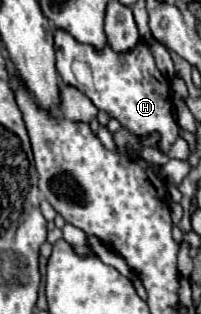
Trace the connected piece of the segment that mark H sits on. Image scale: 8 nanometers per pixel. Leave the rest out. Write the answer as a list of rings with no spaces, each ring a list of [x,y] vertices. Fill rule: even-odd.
[[[56,31],[54,49],[56,49],[56,69],[64,85],[72,85],[80,89],[100,111],[106,111],[110,119],[116,119],[134,137],[144,139],[152,133],[158,133],[160,153],[166,155],[170,151],[172,143],[178,137],[178,125],[172,117],[170,81],[154,65],[152,53],[144,41],[140,41],[130,53],[114,53],[110,47],[102,49],[102,53],[94,53],[94,49],[86,45],[78,45],[74,37],[70,37],[66,31]],[[74,63],[88,65],[92,77],[90,85],[82,85],[76,79]]]

